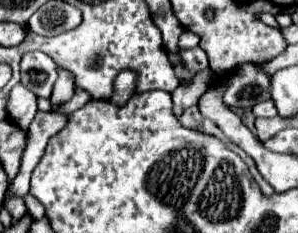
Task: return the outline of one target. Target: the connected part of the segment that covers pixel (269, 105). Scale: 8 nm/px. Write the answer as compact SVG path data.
M271 99L261 101L253 107L253 113L255 113L255 117L275 117L275 105Z

